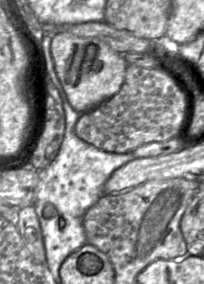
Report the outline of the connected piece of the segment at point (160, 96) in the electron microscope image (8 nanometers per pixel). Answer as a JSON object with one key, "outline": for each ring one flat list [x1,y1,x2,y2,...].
{"outline":[[128,65,120,91,92,110,80,113,75,133,80,139,100,150,128,153,147,143,174,138,183,127,187,110,187,92,174,68]]}

